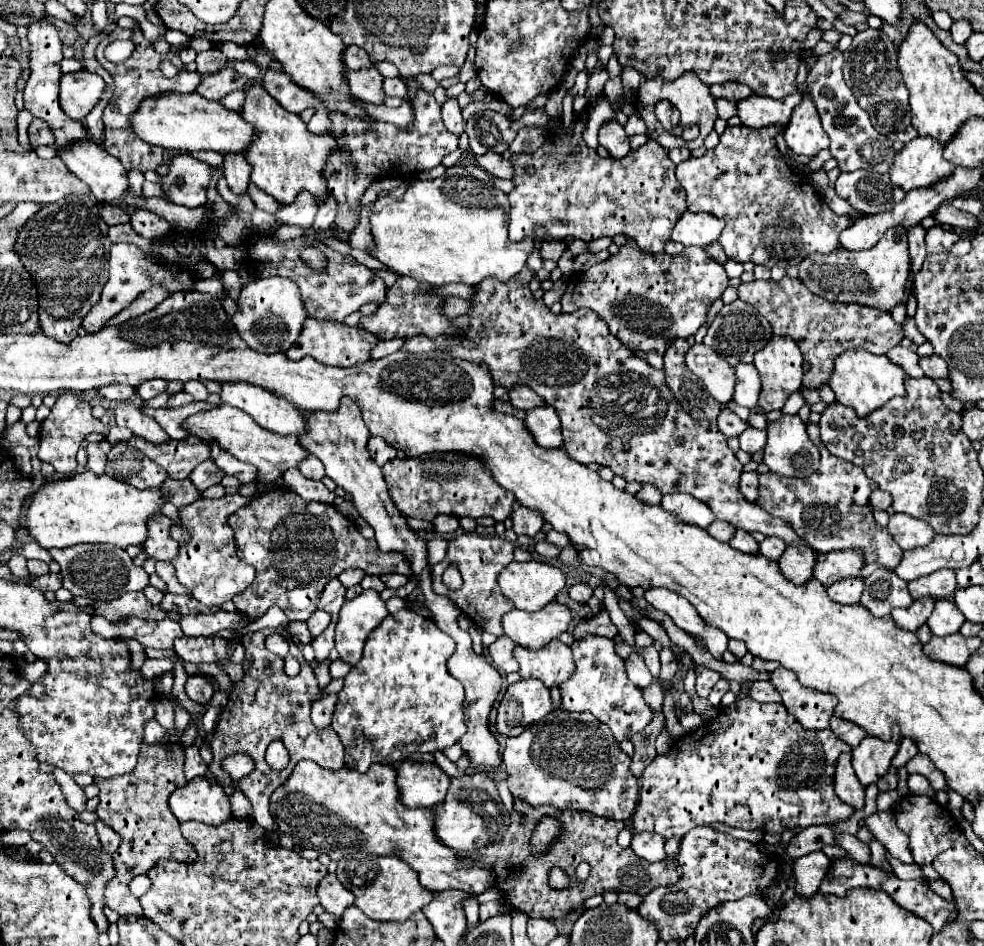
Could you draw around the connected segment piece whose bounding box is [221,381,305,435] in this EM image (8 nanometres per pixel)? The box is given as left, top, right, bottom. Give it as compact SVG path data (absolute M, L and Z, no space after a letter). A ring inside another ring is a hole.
M245 381L221 383L221 401L245 411L257 425L279 435L299 435L305 429L305 421L299 411L265 387Z

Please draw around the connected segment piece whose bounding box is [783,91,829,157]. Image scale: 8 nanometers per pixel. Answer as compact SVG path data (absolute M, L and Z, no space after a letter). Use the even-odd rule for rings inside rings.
M807 91L803 93L803 101L795 107L783 137L795 155L815 157L821 149L829 147L829 137Z

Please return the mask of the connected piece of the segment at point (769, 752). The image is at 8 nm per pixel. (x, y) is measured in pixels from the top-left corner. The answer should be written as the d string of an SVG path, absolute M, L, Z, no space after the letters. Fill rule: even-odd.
M749 697L731 707L717 705L715 709L715 719L707 719L697 731L675 739L669 753L657 755L645 767L639 801L631 817L633 831L651 831L665 839L681 839L693 827L725 823L761 833L783 833L785 829L805 829L851 817L853 809L843 805L833 791L835 763L841 753L853 749L849 743L839 739L831 729L805 731L785 707L777 703L757 703Z

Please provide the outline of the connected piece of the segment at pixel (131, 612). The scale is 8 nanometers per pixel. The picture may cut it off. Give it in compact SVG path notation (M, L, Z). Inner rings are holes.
M143 591L137 593L125 593L119 599L113 601L95 601L91 607L93 615L101 615L109 621L117 621L121 617L143 617L143 619L165 619L169 613L159 605L153 605L147 601Z

